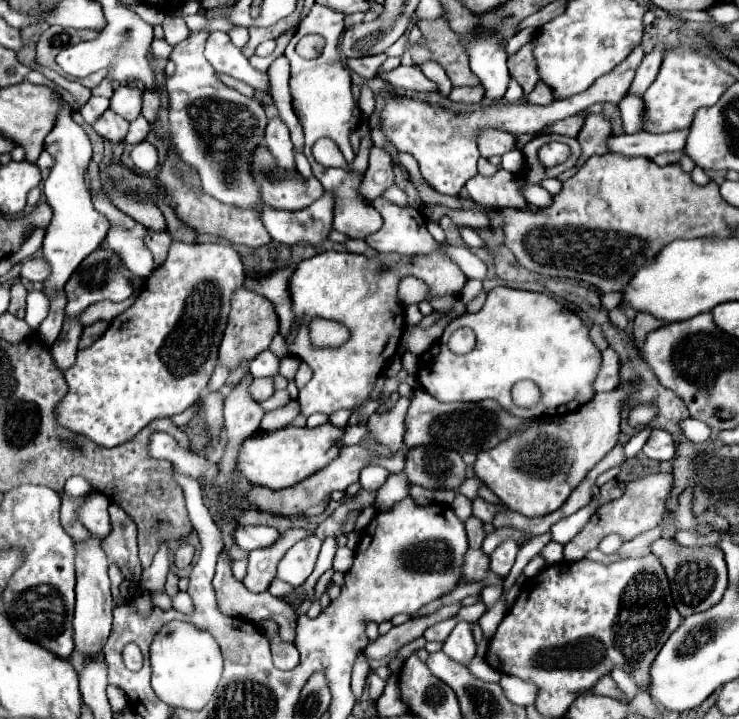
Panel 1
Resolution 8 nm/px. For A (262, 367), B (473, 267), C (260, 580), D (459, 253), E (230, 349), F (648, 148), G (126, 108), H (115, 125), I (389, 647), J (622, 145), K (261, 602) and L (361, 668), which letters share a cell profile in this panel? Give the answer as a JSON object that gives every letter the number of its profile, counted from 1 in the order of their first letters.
{"A":1,"B":2,"C":3,"D":2,"E":4,"F":5,"G":6,"H":7,"I":8,"J":5,"K":9,"L":10}

